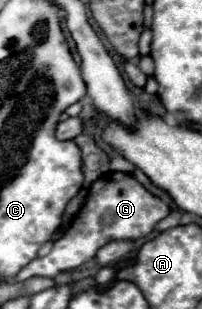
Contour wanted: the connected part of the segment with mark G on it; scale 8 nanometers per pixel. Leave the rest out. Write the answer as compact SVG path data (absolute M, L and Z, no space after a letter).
M106 173L98 181L92 183L86 195L84 207L76 213L66 233L54 241L54 247L48 255L36 257L28 263L16 277L16 283L22 283L30 277L54 277L62 271L72 271L82 263L96 257L96 251L110 241L120 239L140 239L146 237L154 225L170 213L170 207L152 195L142 183L138 183L130 173Z

